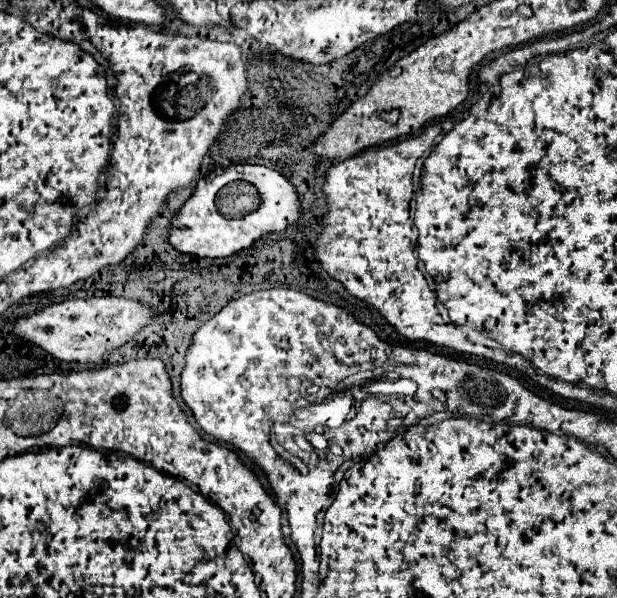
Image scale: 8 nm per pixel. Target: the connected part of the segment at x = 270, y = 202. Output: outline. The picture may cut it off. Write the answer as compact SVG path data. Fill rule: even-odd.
M230 165L220 167L198 179L194 193L190 199L180 207L176 217L172 219L172 227L168 231L168 243L178 251L186 255L198 255L198 257L230 257L238 253L240 249L250 247L258 237L274 231L284 231L288 225L296 223L300 219L298 209L298 195L292 183L280 175L276 169L264 167L264 165ZM232 181L246 181L252 185L254 191L254 205L248 207L248 213L240 219L226 219L218 213L214 205L216 193L232 183Z

